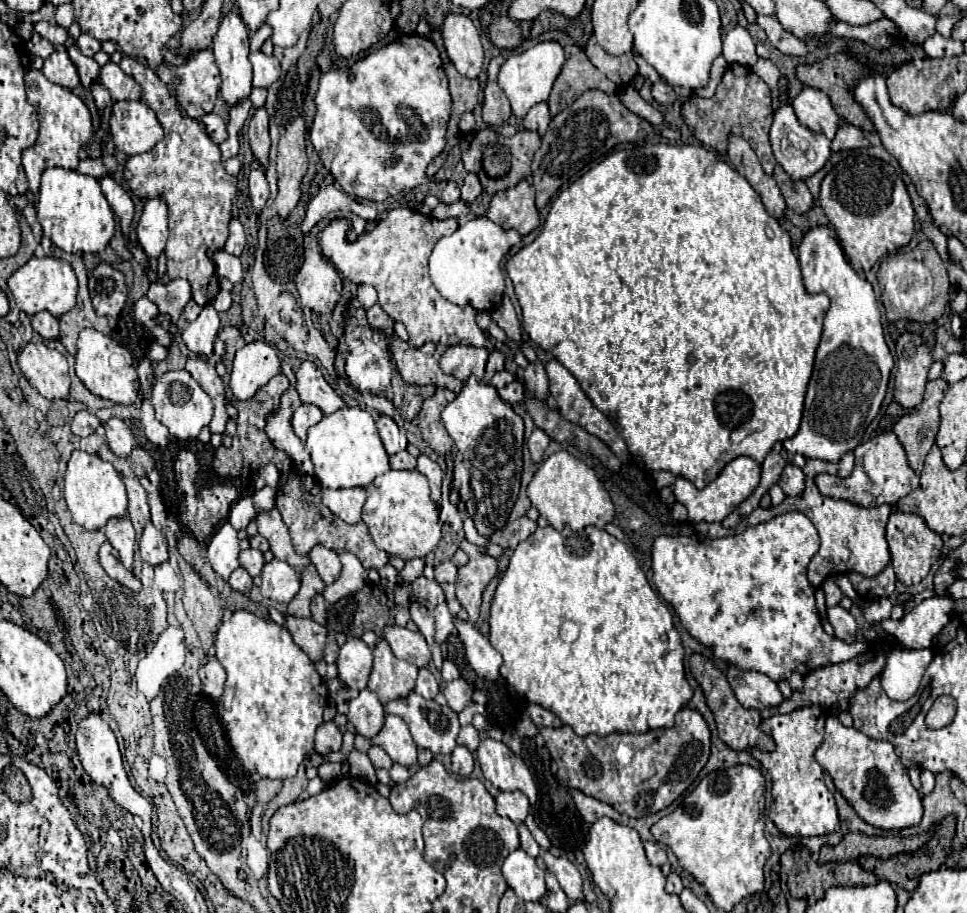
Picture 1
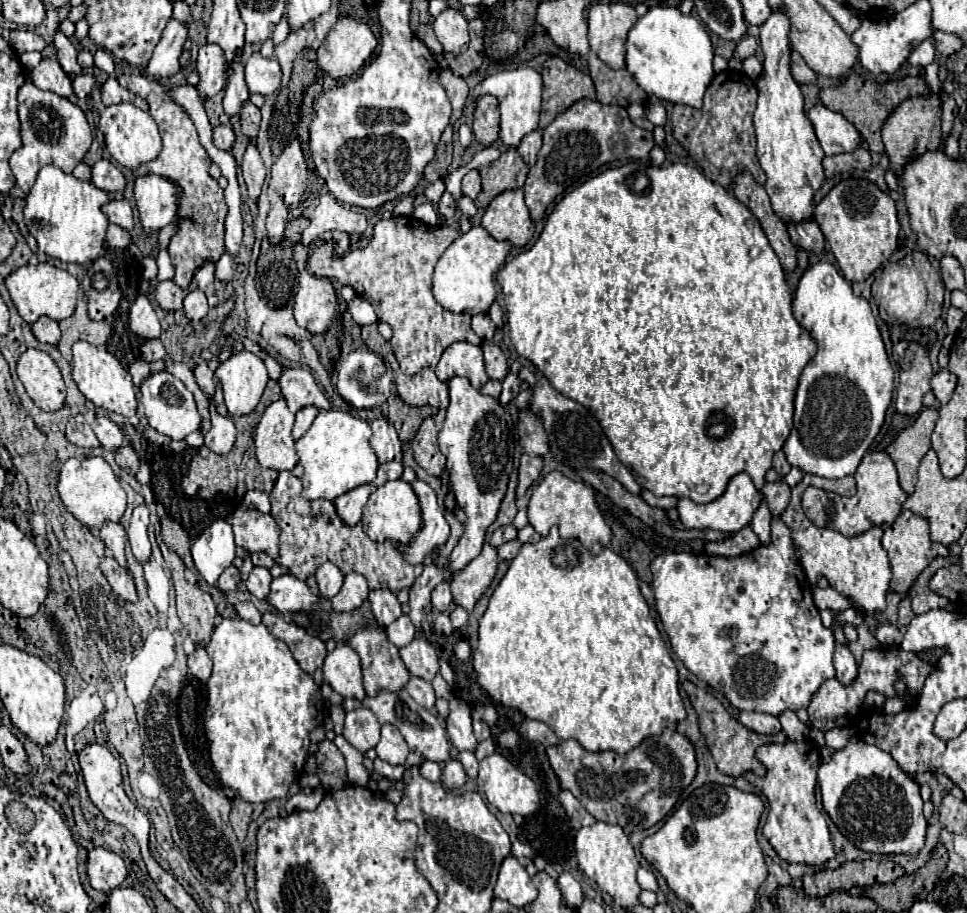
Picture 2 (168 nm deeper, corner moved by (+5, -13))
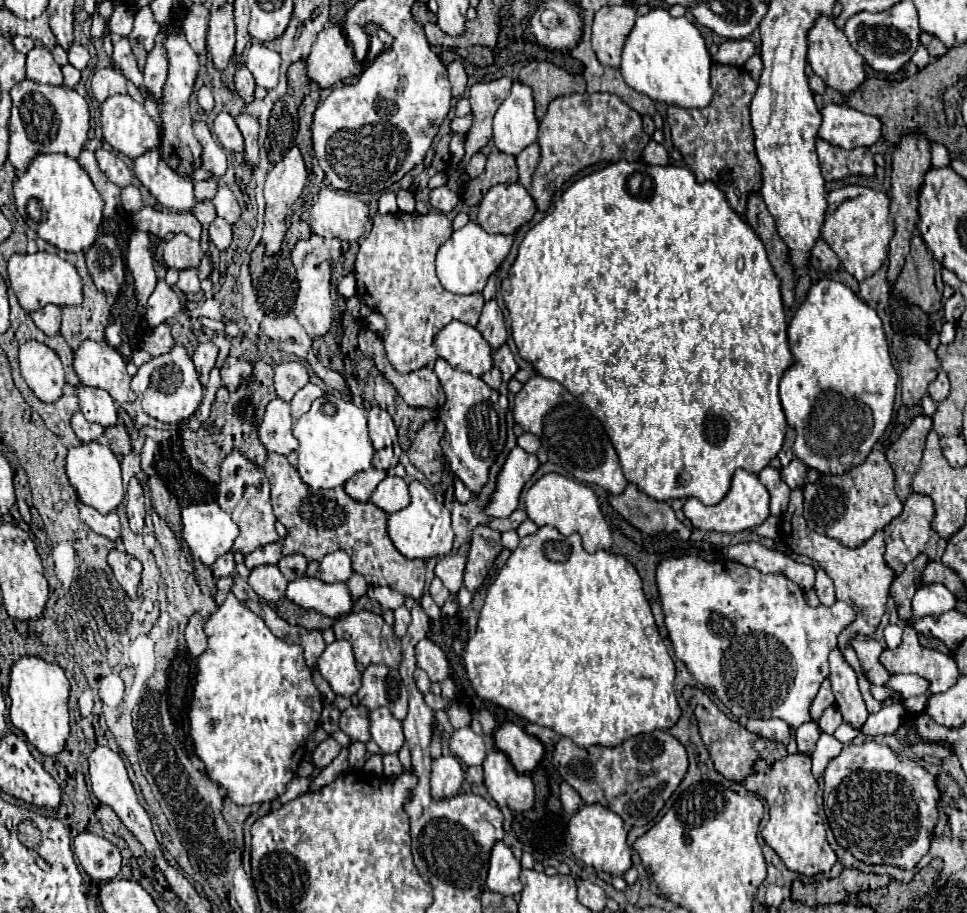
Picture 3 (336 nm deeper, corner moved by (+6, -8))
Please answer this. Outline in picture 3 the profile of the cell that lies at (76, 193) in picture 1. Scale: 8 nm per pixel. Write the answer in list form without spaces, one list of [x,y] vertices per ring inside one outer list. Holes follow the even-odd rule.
[[[65,153],[35,155],[27,171],[17,175],[13,195],[19,215],[47,243],[63,251],[87,251],[97,239],[103,199],[77,159]]]

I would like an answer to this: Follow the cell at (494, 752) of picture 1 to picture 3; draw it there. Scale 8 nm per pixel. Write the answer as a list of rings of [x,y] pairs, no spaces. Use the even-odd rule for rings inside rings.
[[[491,751],[483,761],[485,787],[499,807],[527,811],[533,807],[535,791],[529,775],[519,775],[505,753]]]

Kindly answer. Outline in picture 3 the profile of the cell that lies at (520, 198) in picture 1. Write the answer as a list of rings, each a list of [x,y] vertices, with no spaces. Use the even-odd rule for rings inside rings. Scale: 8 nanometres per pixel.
[[[519,183],[491,187],[479,203],[477,223],[489,233],[515,233],[535,215],[529,191]]]

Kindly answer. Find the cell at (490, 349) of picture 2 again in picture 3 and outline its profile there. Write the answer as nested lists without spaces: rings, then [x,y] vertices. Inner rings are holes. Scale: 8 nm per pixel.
[[[495,299],[485,301],[483,311],[481,311],[481,319],[477,323],[477,329],[481,329],[483,337],[491,343],[493,349],[497,349],[499,345],[505,343],[507,339],[507,329],[505,329],[505,321],[503,321],[503,313],[497,305]]]

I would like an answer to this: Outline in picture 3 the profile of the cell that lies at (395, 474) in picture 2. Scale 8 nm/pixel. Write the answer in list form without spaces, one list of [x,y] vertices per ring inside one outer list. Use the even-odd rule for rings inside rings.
[[[385,447],[385,449],[375,451],[375,455],[373,455],[373,467],[387,471],[387,469],[391,469],[395,465],[397,465],[397,457],[393,455],[393,449],[391,447]]]

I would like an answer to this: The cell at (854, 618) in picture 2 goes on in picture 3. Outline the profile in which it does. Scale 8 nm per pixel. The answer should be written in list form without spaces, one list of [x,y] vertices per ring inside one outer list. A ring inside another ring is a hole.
[[[699,557],[661,561],[657,567],[657,587],[677,659],[681,659],[689,673],[713,691],[733,715],[755,719],[777,717],[791,729],[811,721],[809,705],[829,675],[827,655],[837,647],[837,635],[855,619],[849,605],[835,601],[833,607],[821,605],[813,609],[805,603],[803,589],[785,575],[763,575],[735,561],[707,563]]]

